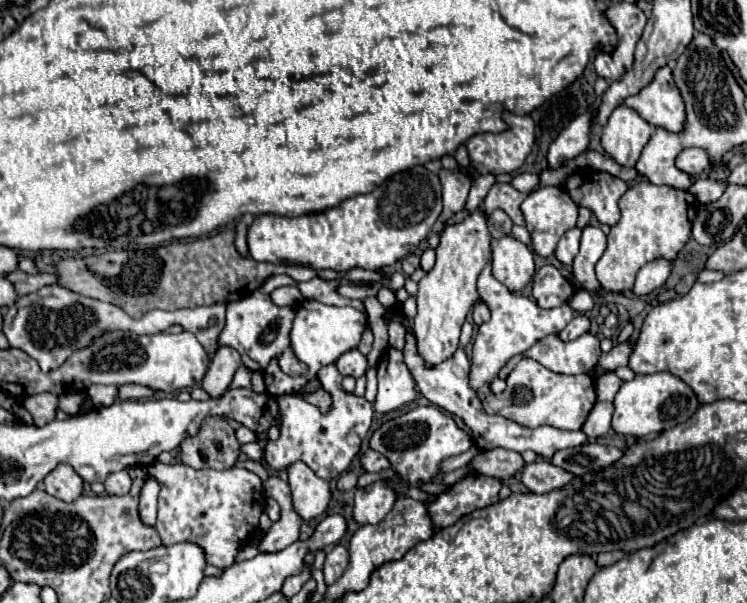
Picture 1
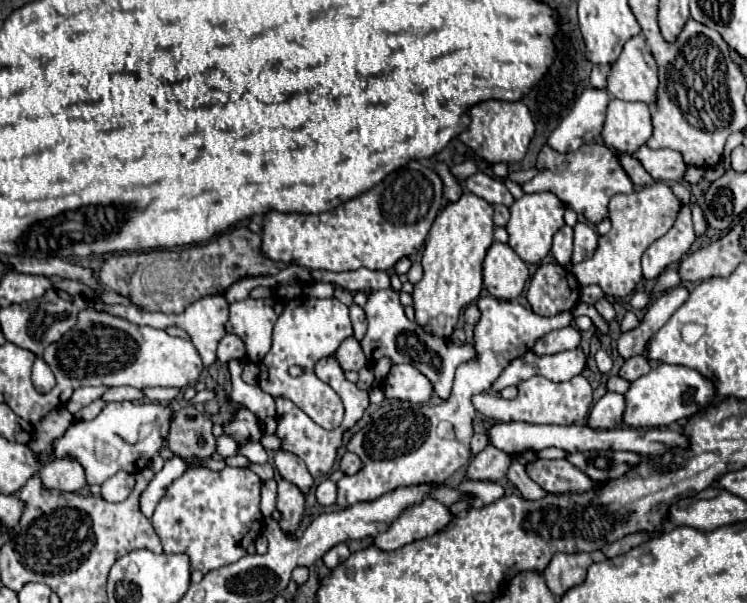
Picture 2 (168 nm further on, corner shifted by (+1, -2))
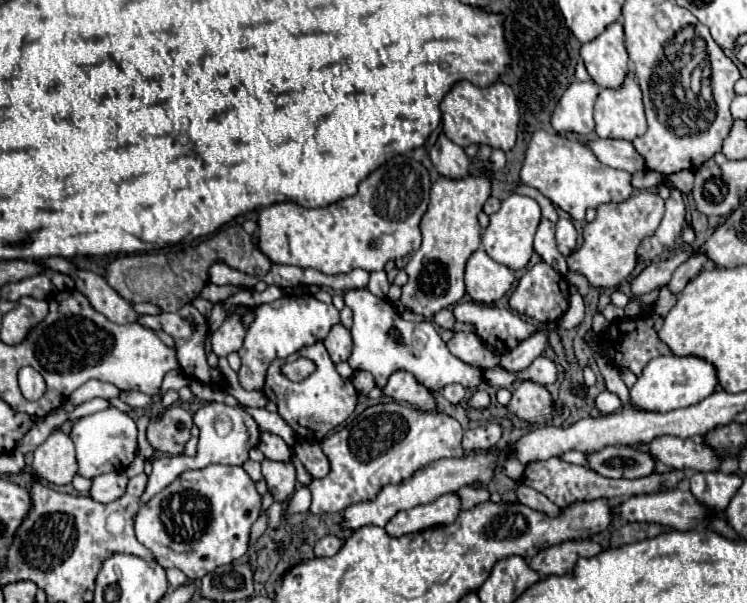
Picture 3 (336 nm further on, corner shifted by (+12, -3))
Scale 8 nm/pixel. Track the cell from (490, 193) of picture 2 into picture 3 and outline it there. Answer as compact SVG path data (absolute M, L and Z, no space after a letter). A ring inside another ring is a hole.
M444 132L430 148L430 160L438 168L438 172L448 178L462 178L470 168L470 158L464 154L464 148L456 146L450 138L446 138Z

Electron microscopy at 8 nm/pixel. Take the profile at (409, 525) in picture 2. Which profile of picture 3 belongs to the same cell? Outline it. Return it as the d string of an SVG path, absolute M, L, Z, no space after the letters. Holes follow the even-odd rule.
M456 492L444 494L430 504L414 506L410 510L398 512L386 524L386 532L392 536L402 536L402 534L420 532L420 530L426 530L432 526L452 524L456 520L456 516L460 514L460 508L462 508L462 502Z

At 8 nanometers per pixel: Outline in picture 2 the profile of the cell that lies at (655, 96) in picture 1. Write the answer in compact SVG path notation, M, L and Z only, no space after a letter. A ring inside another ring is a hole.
M641 35L631 37L619 59L611 65L607 77L607 91L623 101L643 101L655 105L659 89L655 57L647 49L647 43Z

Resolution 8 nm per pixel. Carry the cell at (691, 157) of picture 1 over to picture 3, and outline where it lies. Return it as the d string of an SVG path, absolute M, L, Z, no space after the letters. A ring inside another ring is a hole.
M596 138L596 140L582 142L582 144L586 144L592 150L592 154L596 154L596 158L610 168L620 168L630 174L634 174L638 170L646 170L644 158L634 150L632 142L628 142L628 140Z

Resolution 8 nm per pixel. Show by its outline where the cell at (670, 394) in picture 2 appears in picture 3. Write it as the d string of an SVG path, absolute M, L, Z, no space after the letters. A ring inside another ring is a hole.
M668 354L668 356L654 358L646 364L642 376L632 386L630 396L632 396L632 404L642 410L670 412L676 408L686 408L702 402L706 396L710 396L716 390L716 386L718 386L716 368L710 362L696 356L676 358L674 354Z

